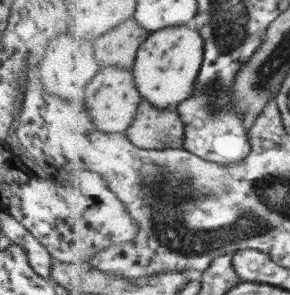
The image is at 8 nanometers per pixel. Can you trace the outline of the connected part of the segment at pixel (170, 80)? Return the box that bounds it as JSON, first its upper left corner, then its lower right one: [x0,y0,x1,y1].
[134,24,205,109]

